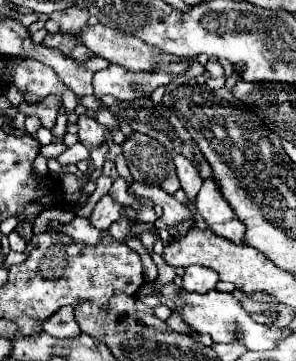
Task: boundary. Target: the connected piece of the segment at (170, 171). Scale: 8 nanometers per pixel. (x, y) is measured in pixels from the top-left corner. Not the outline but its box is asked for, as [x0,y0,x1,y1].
[122,133,180,195]

